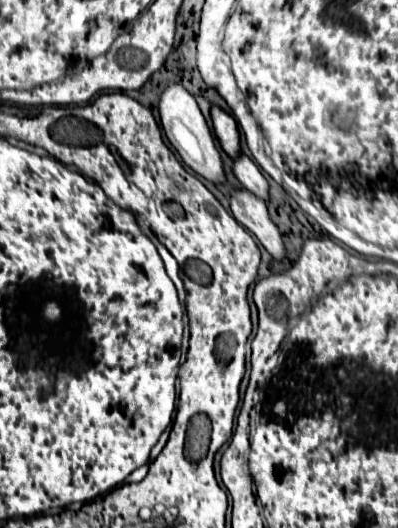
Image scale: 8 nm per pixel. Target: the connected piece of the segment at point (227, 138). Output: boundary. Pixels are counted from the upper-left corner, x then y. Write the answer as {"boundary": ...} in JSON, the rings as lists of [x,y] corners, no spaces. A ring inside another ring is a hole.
{"boundary":[[[211,104],[211,120],[213,120],[213,132],[229,156],[239,154],[239,130],[237,122],[231,114],[225,114],[217,104]]]}

